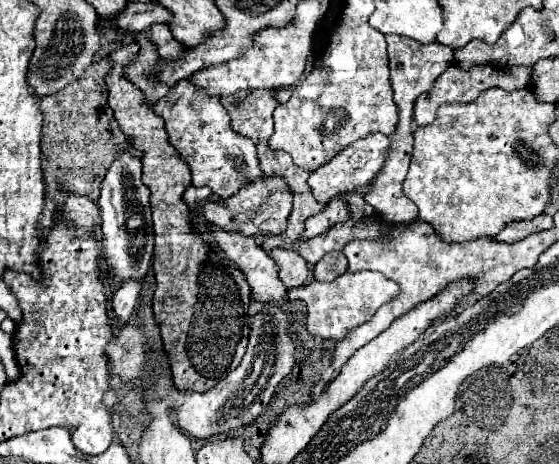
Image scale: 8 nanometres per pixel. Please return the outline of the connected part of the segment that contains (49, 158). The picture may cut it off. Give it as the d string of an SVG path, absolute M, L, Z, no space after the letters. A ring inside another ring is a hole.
M94 60L86 72L68 84L62 92L44 96L40 102L44 114L42 126L42 170L46 192L54 202L62 202L64 194L58 192L62 184L66 192L74 192L80 196L90 196L98 200L100 196L100 182L106 176L108 166L114 160L114 152L118 148L128 148L126 136L120 132L114 116L110 112L108 100L104 98L106 84L104 76L110 70L108 60Z

